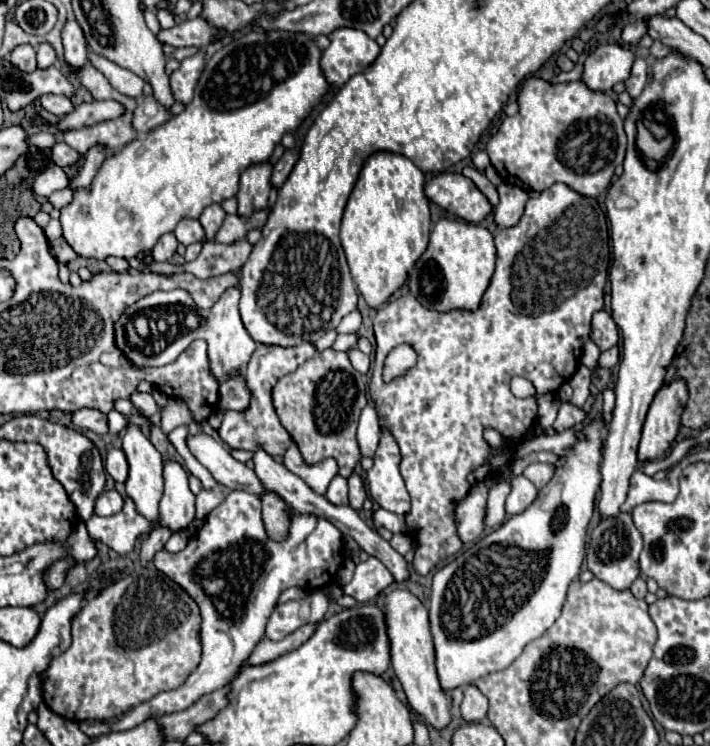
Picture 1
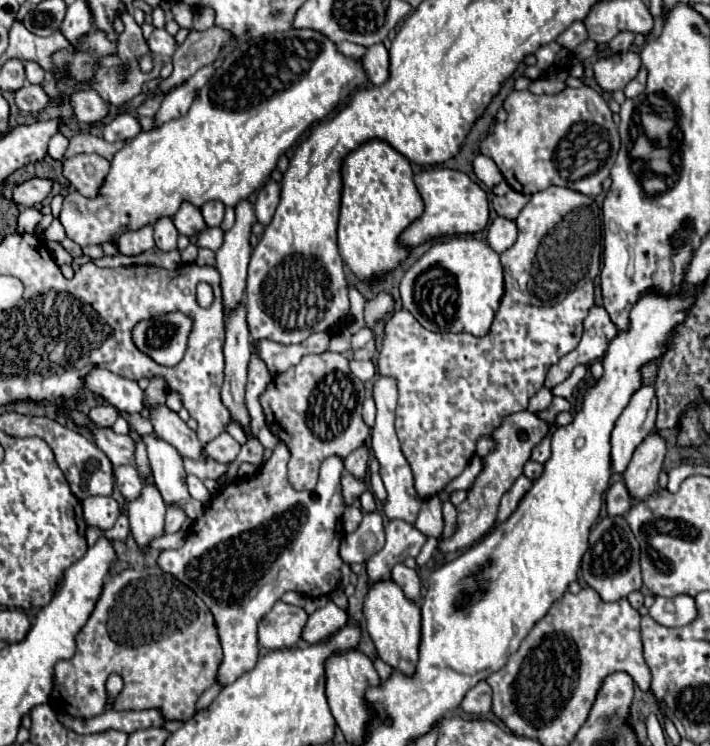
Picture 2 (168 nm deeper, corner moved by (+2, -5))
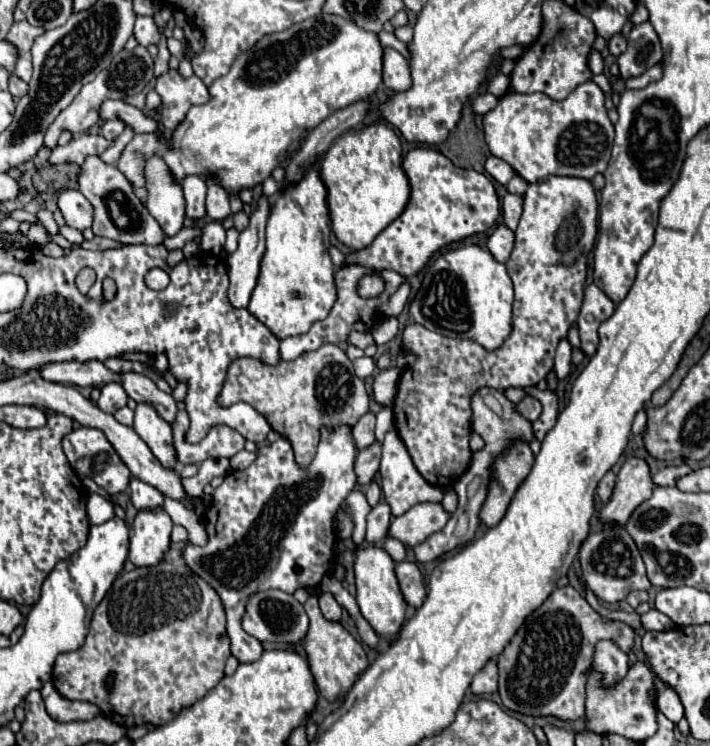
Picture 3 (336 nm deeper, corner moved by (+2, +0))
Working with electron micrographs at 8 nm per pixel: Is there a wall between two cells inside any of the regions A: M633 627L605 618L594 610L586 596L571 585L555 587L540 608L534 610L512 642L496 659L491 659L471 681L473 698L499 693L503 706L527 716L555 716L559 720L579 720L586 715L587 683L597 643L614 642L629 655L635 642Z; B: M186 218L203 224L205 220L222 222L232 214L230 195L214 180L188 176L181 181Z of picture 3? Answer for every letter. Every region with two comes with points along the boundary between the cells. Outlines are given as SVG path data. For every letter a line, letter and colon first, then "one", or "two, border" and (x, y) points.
A: two, border (496, 659), (497, 675), (498, 690)
B: two, border (208, 181), (205, 192), (205, 216), (207, 219)

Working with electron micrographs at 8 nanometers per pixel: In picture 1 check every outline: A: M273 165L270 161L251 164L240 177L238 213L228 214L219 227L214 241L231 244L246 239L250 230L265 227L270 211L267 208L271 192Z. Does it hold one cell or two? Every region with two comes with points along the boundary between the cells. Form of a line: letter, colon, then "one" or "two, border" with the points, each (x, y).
A: two, border (266, 207), (255, 209), (245, 215), (237, 213)

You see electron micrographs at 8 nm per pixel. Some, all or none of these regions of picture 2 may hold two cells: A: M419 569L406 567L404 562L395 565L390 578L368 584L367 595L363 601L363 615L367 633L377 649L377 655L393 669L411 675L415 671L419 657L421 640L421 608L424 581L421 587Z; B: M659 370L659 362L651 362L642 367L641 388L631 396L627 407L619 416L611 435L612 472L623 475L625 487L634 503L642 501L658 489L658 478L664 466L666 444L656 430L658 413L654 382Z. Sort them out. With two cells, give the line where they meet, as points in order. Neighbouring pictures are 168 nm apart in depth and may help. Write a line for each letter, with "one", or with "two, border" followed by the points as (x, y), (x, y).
A: two, border (389, 578), (410, 600), (419, 603)
B: two, border (656, 431), (649, 434), (634, 449), (622, 473)

